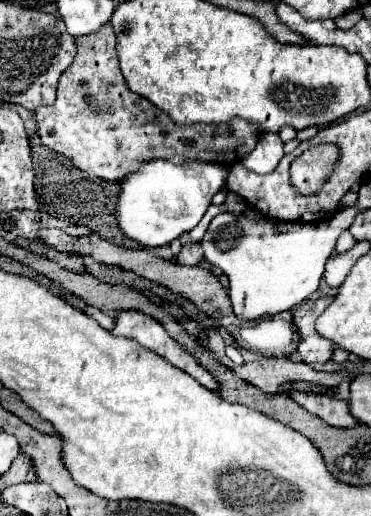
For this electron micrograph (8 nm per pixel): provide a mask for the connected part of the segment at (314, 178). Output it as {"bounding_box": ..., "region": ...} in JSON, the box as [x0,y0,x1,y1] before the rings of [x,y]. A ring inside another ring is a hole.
{"bounding_box":[290,144,339,196],"region":[[[330,144],[313,146],[292,162],[290,180],[302,196],[318,192],[326,184],[339,158],[339,150]]]}

